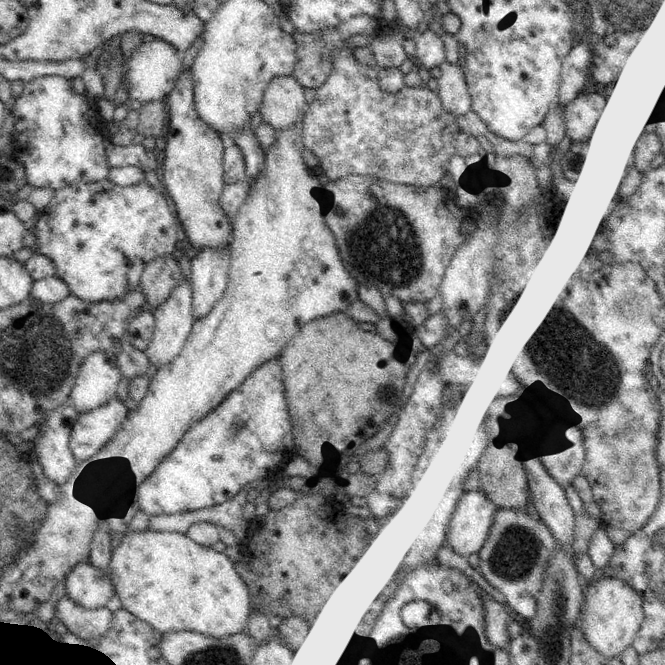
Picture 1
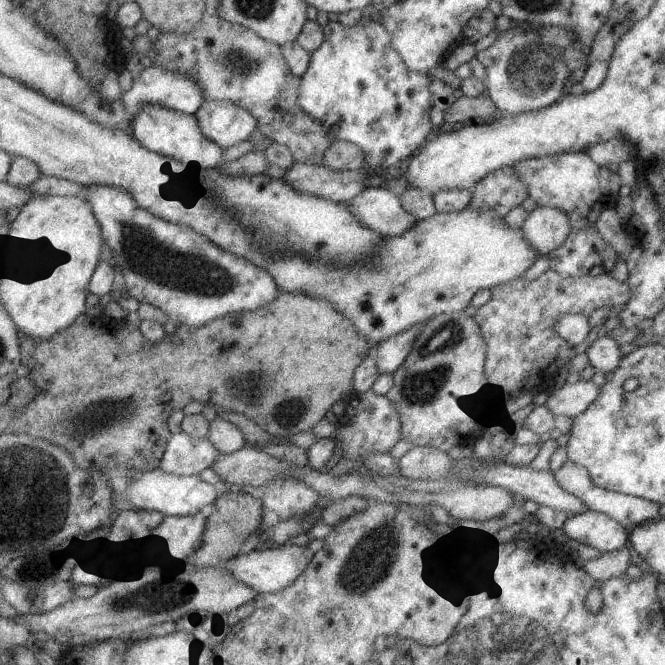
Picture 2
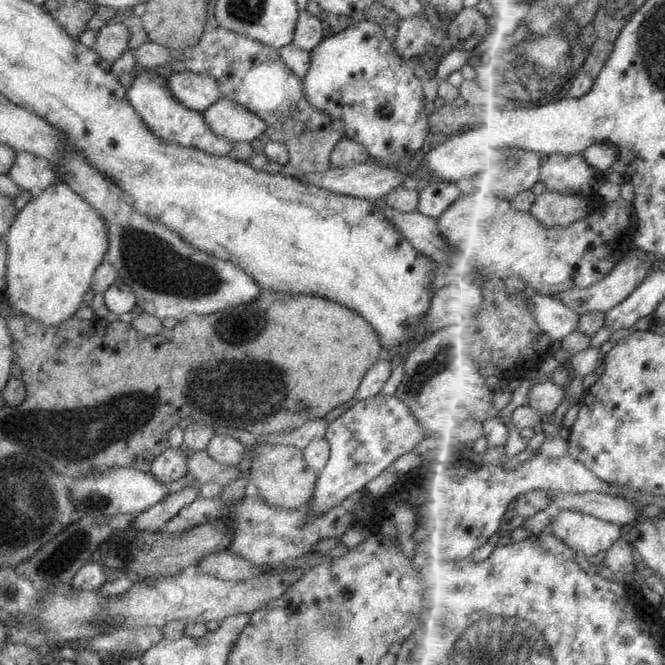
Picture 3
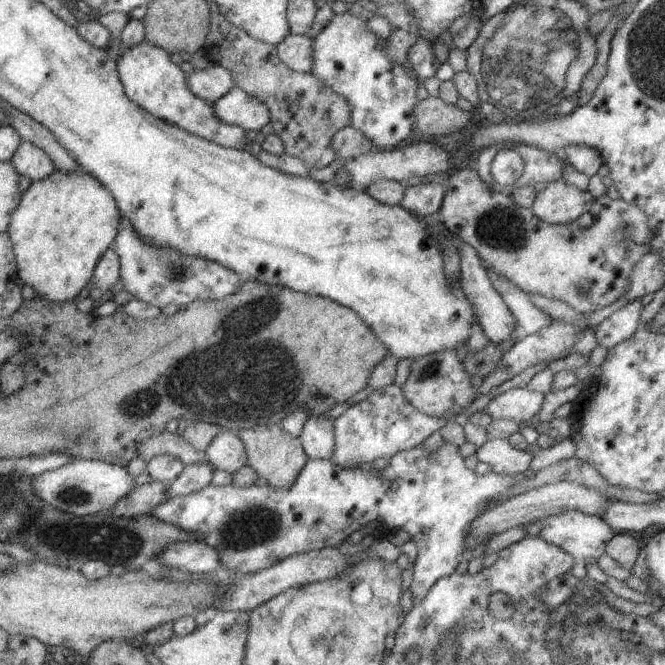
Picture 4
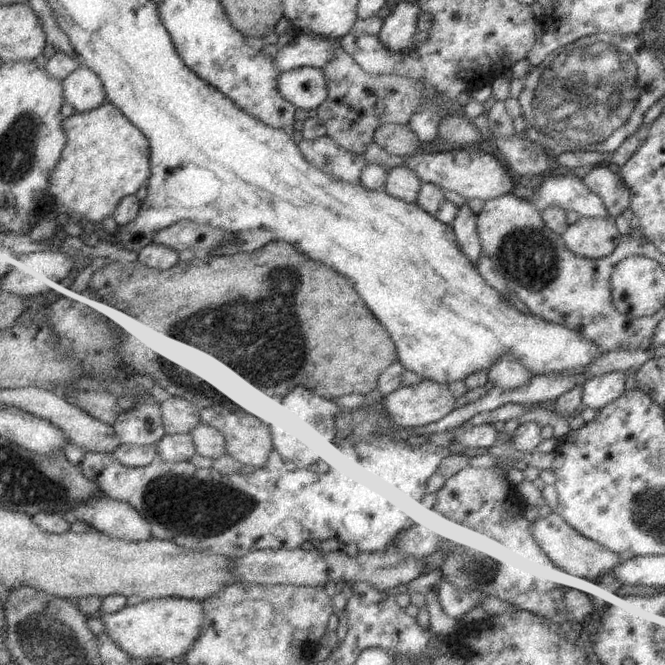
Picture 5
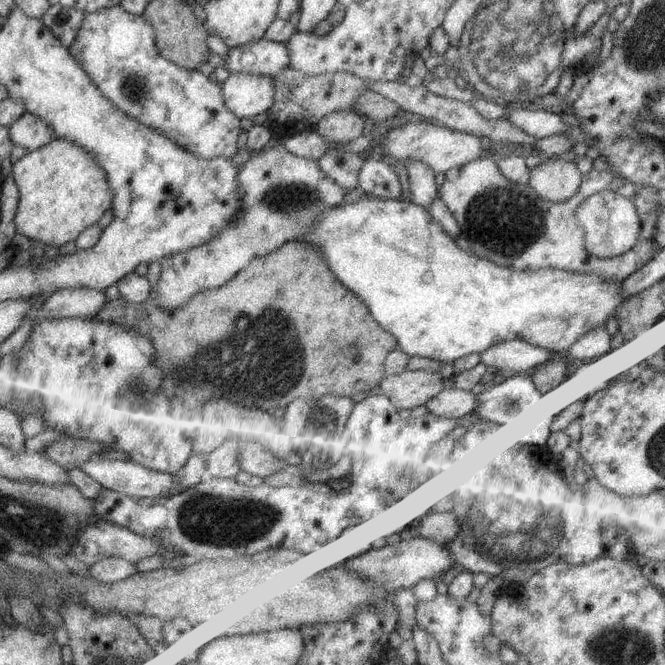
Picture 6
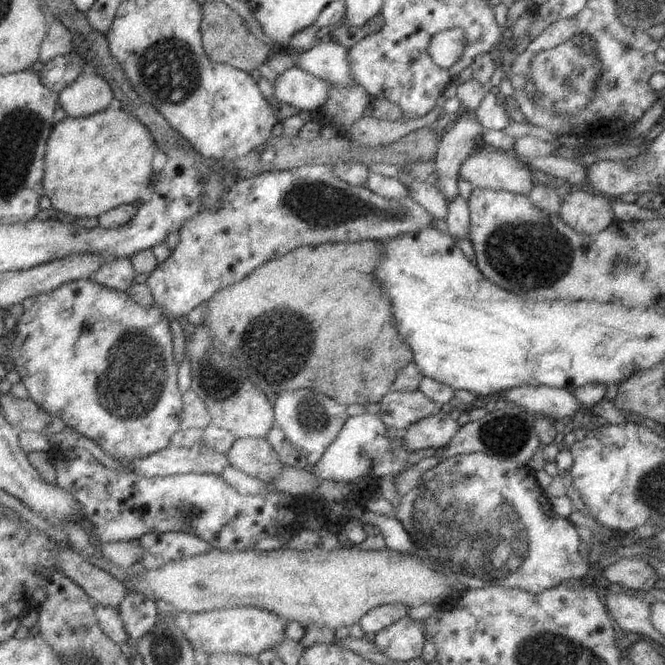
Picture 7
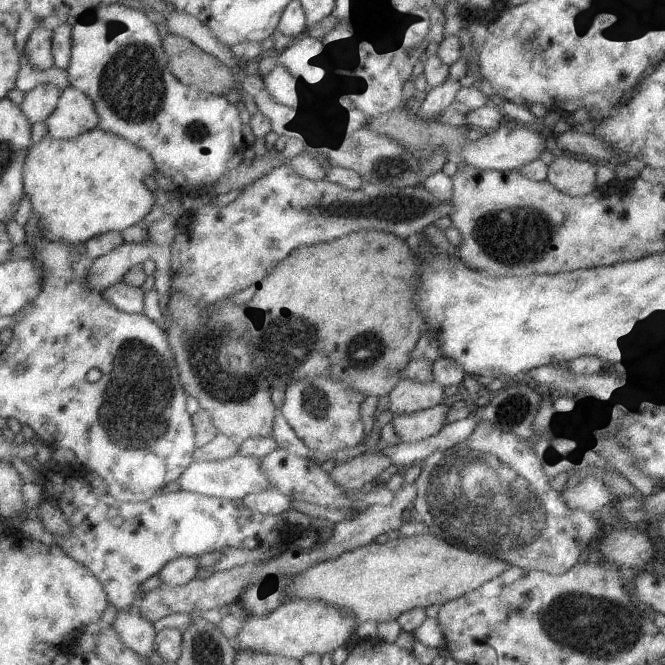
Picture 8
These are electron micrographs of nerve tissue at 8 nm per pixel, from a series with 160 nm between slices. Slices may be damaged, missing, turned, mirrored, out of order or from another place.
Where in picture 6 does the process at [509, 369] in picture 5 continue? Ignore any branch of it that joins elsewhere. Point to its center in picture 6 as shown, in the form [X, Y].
[515, 356]

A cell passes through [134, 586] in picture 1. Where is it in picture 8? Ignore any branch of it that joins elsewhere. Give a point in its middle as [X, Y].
[82, 188]

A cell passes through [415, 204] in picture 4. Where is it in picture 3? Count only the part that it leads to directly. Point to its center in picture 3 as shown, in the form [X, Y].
[432, 200]

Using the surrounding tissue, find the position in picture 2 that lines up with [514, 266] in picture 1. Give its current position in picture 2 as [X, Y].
[444, 504]

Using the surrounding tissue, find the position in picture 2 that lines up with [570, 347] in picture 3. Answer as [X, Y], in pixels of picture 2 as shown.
[569, 352]

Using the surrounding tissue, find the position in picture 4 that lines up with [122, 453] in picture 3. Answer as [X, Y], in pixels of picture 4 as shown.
[123, 448]

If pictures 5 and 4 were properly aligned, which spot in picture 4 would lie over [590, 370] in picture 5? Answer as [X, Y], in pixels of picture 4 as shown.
[589, 325]

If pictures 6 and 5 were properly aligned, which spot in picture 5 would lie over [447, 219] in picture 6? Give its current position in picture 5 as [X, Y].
[481, 246]

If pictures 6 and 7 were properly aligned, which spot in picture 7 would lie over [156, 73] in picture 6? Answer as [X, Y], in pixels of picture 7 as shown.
[199, 61]

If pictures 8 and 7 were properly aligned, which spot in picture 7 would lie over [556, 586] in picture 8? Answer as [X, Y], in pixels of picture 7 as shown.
[523, 612]

